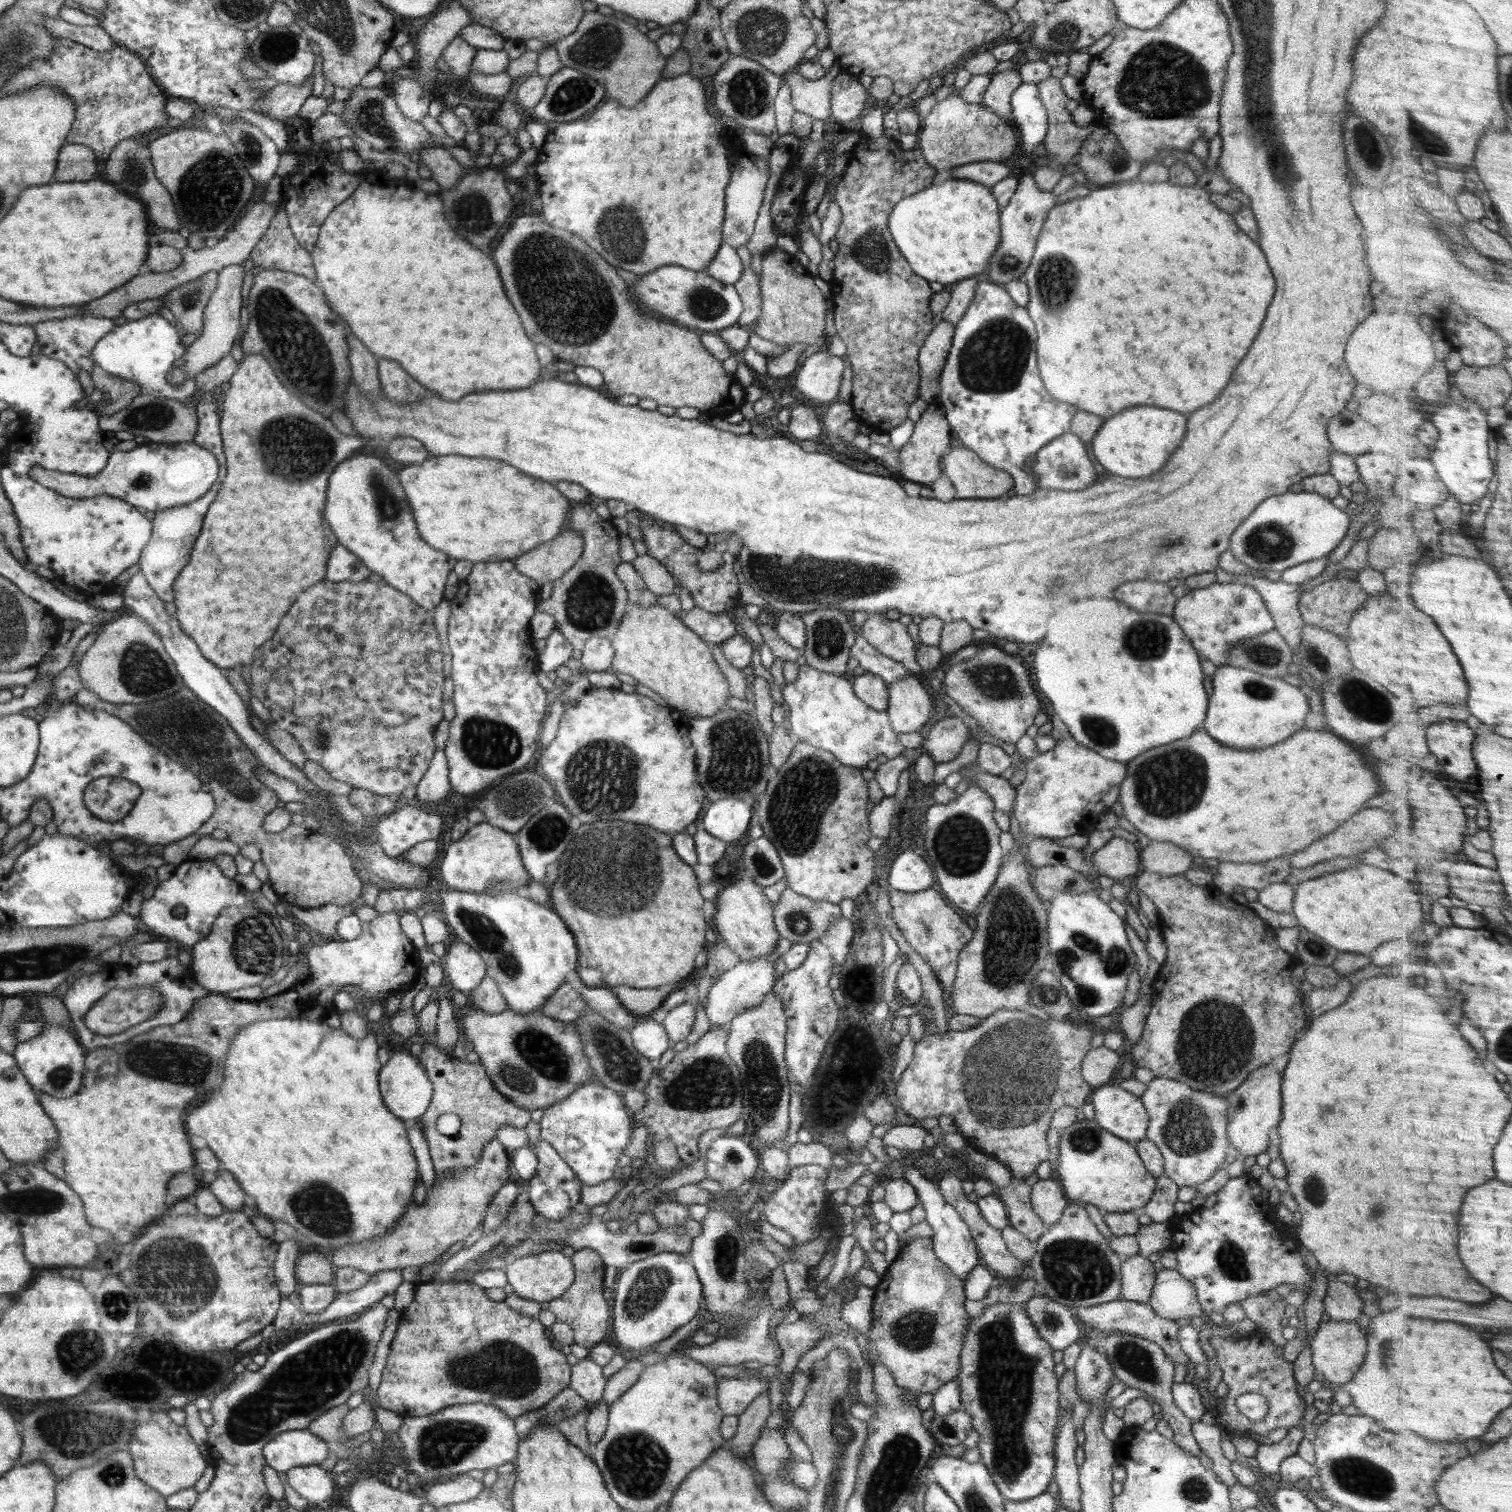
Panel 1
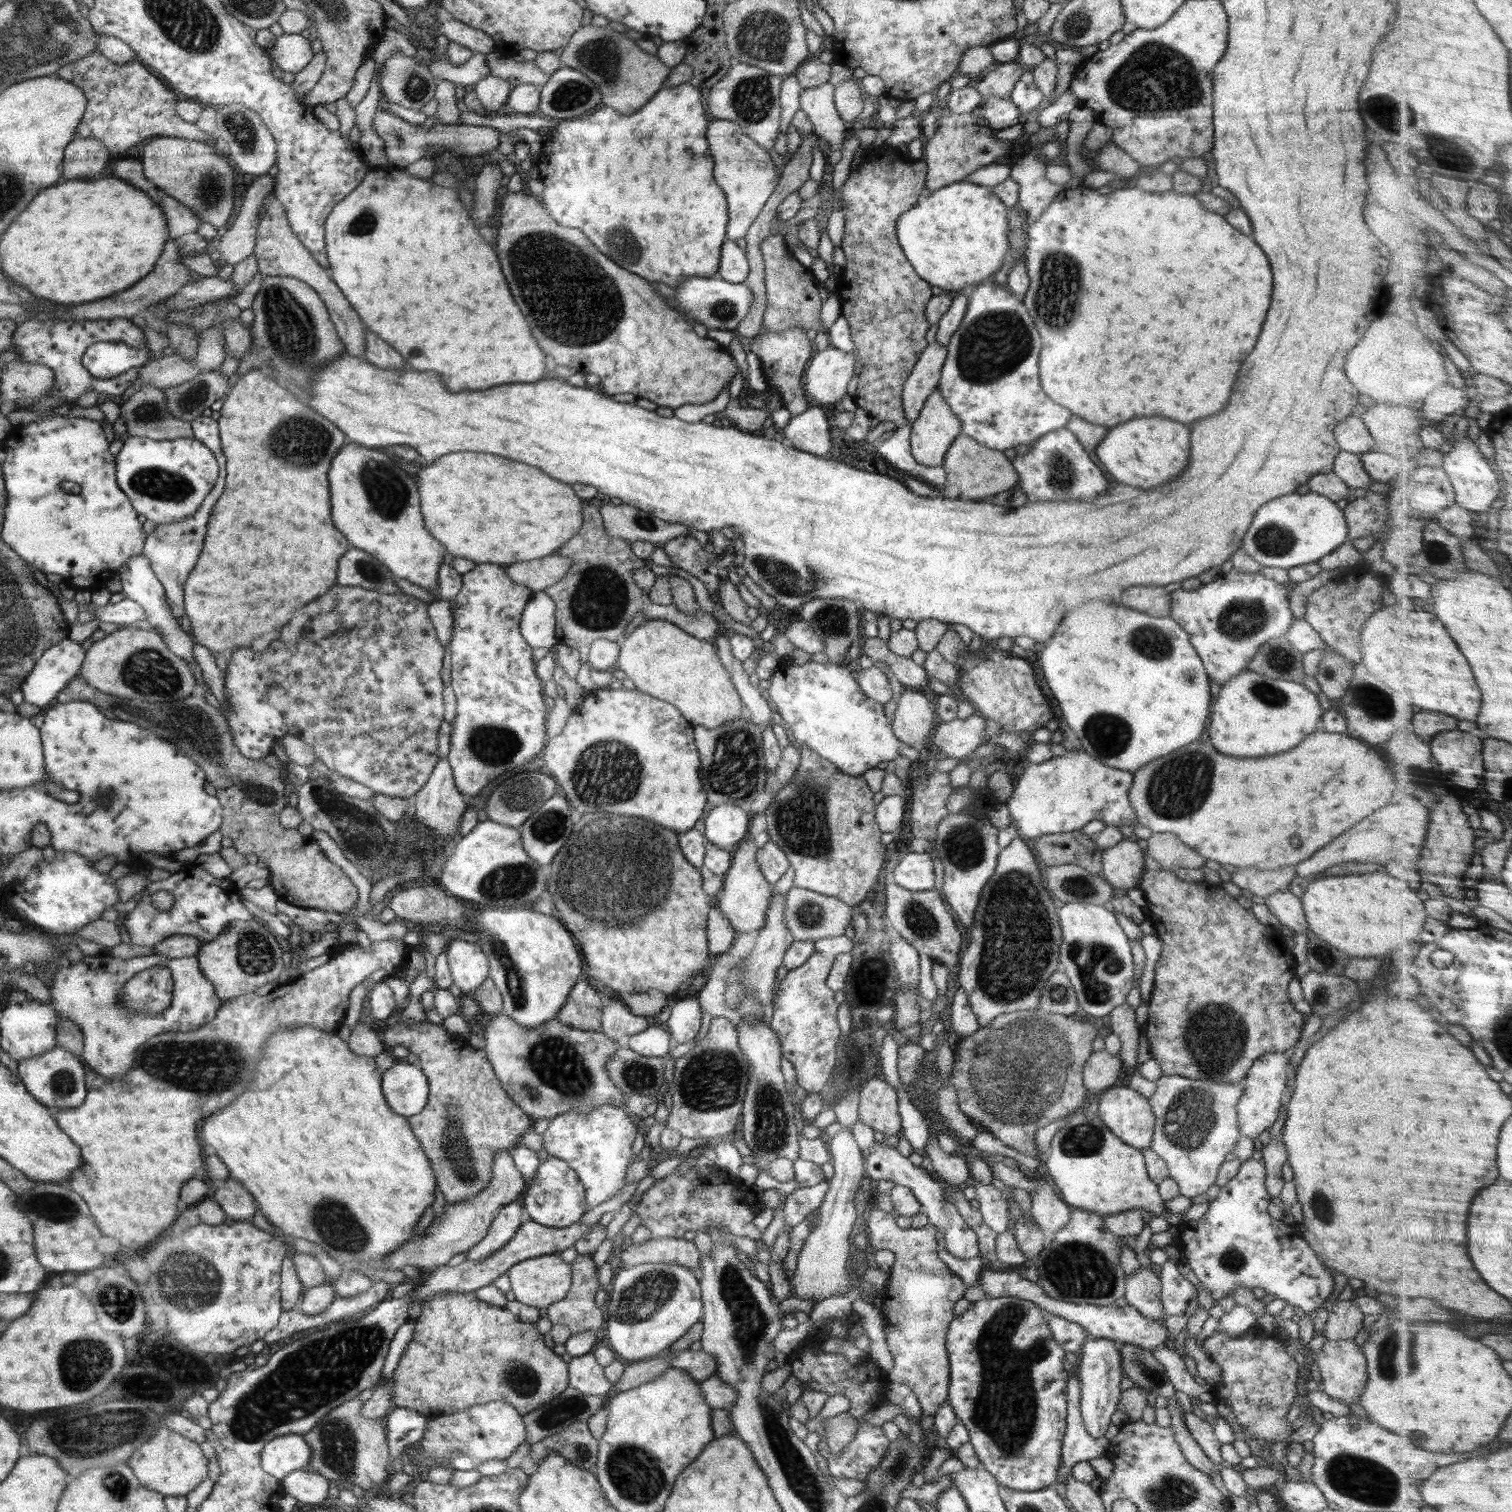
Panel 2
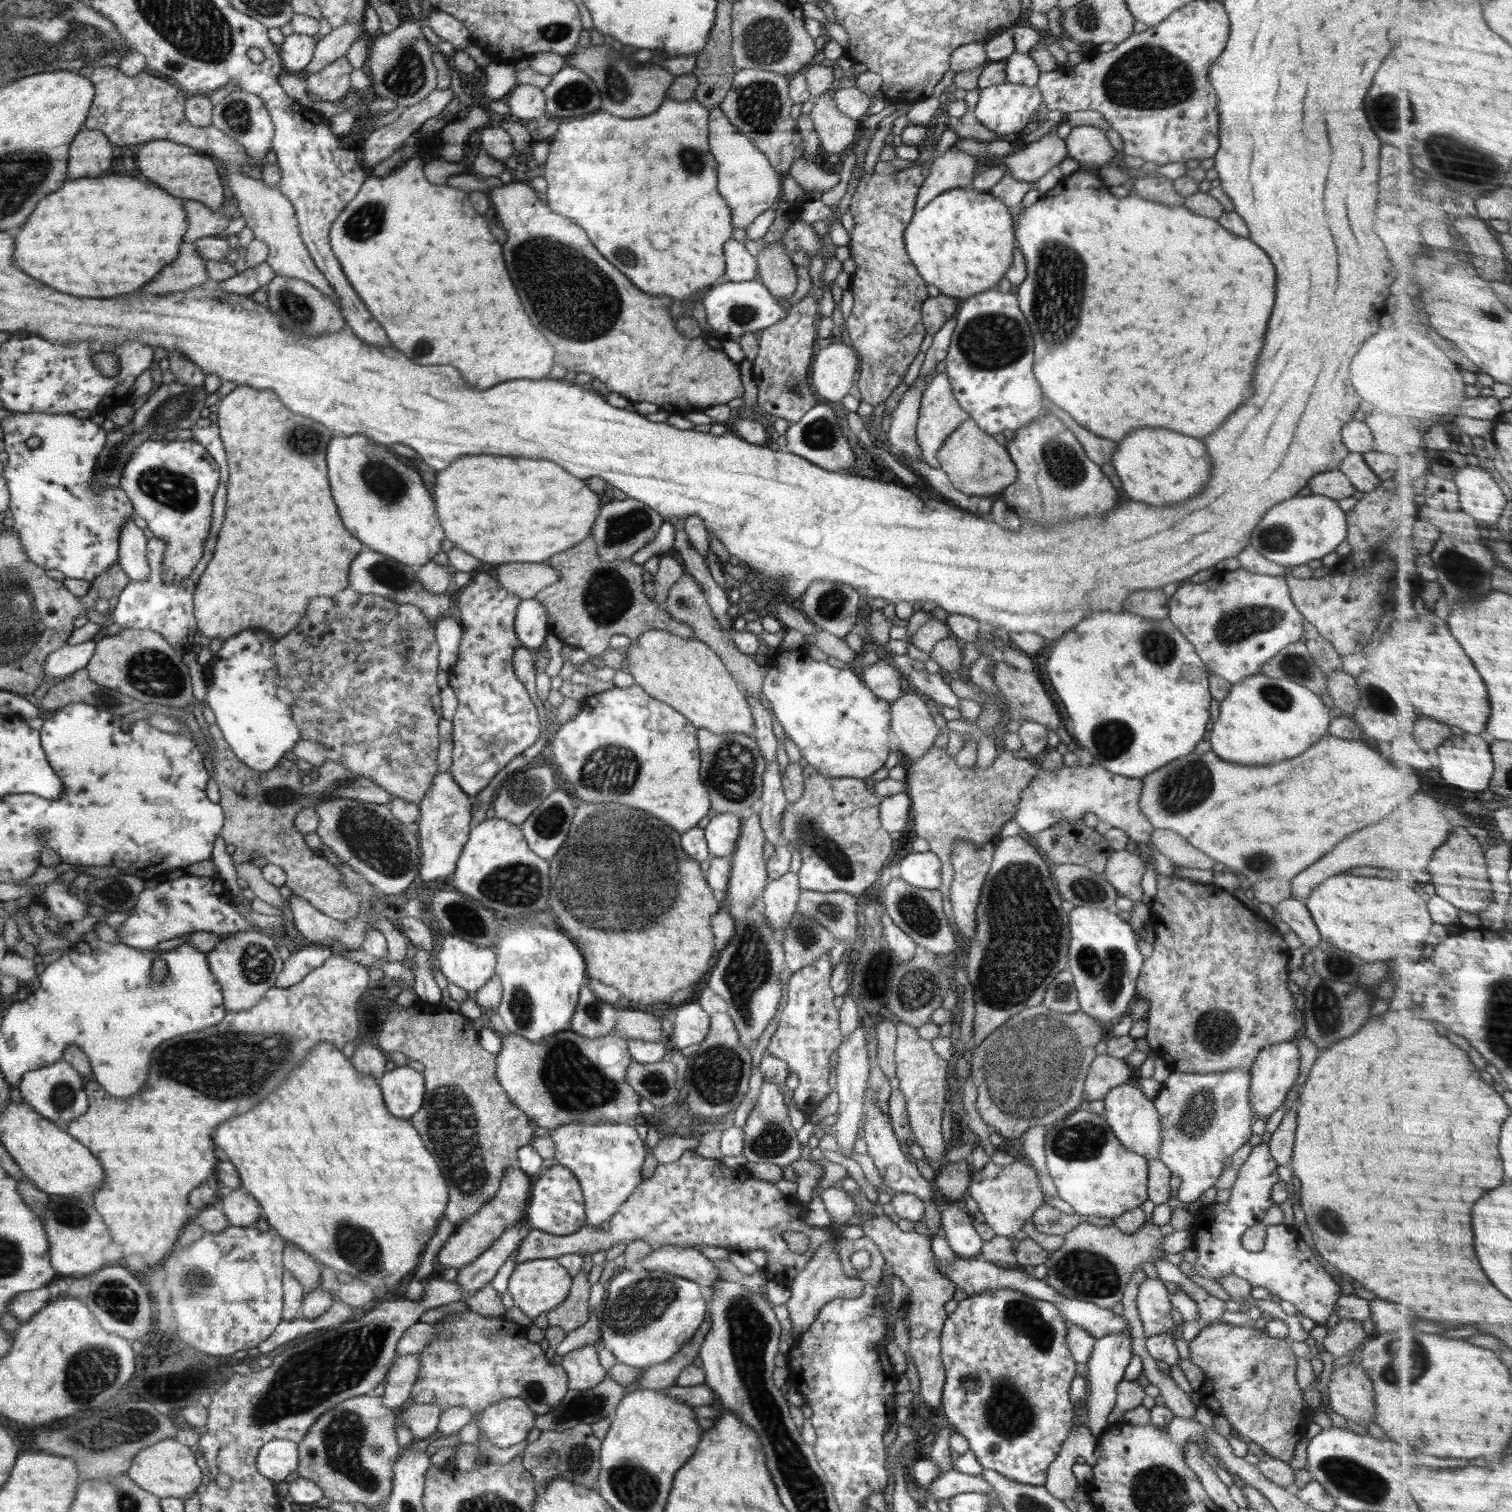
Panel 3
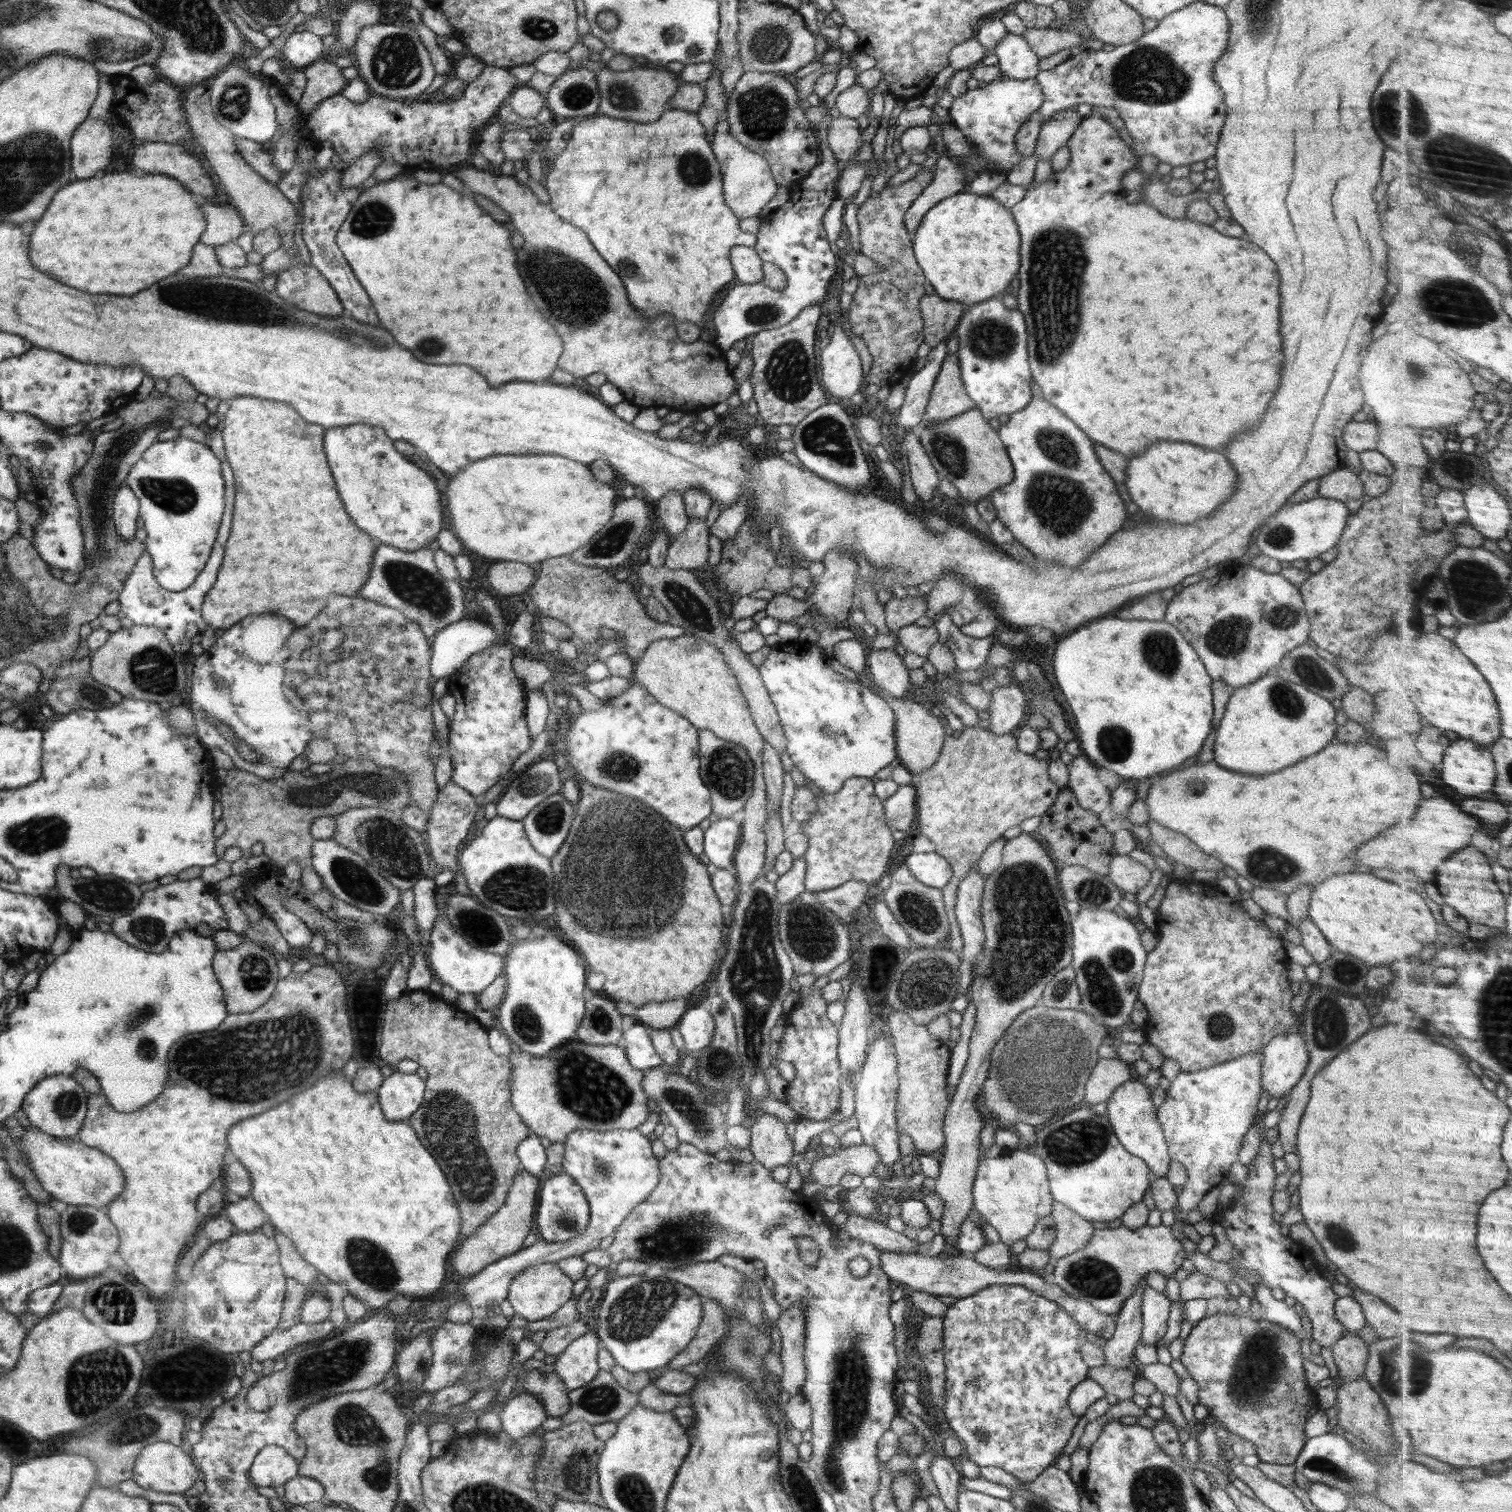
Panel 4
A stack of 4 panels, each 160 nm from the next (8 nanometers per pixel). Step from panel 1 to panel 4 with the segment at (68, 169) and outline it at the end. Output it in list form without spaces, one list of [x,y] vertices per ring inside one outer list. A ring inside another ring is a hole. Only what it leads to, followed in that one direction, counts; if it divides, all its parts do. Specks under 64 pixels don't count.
[[[86,118],[71,138],[71,169],[78,178],[92,178],[110,164],[116,151],[110,125],[101,119]]]

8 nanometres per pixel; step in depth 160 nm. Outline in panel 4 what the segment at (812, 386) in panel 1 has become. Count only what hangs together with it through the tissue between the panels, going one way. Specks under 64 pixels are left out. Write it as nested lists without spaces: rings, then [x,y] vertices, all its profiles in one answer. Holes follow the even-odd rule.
[[[834,324],[830,331],[830,337],[830,343],[820,352],[822,359],[822,381],[820,381],[820,384],[822,384],[822,388],[831,395],[837,396],[838,398],[850,399],[856,392],[866,388],[860,357],[852,341],[846,337],[846,333],[842,330],[842,324]]]

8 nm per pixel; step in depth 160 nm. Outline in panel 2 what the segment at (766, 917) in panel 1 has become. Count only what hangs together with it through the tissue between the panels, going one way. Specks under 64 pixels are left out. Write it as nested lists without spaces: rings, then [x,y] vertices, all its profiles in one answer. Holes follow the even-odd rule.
[[[752,837],[746,840],[741,840],[739,844],[732,851],[731,865],[727,873],[723,876],[722,888],[717,892],[717,908],[722,912],[722,916],[728,919],[730,926],[734,928],[736,934],[750,934],[757,933],[766,926],[766,911],[769,907],[769,900],[772,892],[772,885],[764,878],[758,863],[756,862],[757,848],[751,841]]]

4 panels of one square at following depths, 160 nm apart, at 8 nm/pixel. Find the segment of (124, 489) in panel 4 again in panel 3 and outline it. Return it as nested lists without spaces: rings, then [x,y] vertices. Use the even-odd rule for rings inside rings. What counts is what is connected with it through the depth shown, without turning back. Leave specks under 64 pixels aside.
[[[130,517],[119,534],[119,566],[126,572],[128,582],[144,582],[150,576],[146,547],[144,531]]]

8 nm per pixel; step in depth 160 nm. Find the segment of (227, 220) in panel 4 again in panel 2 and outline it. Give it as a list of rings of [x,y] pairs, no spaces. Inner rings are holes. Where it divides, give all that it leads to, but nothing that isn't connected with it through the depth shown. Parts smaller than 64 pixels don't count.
[[[164,196],[162,208],[164,208],[166,222],[168,222],[166,230],[168,230],[170,238],[176,240],[184,234],[196,233],[201,220],[187,206],[172,196]]]

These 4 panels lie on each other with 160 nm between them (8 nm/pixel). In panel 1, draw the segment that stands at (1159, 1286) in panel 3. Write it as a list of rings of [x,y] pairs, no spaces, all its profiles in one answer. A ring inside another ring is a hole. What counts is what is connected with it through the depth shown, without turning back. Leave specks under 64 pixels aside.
[[[1140,1254],[1121,1261],[1121,1297],[1132,1302],[1147,1303],[1157,1277],[1156,1269]]]

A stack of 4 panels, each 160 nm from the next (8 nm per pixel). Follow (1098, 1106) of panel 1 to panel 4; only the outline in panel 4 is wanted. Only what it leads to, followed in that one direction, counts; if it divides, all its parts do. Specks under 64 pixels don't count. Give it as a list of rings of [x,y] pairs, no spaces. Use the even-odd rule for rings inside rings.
[[[1134,1079],[1124,1082],[1116,1088],[1107,1100],[1106,1115],[1116,1138],[1122,1143],[1122,1146],[1130,1154],[1144,1160],[1152,1176],[1165,1177],[1173,1158],[1169,1155],[1163,1130],[1160,1121],[1157,1119],[1157,1107],[1151,1101],[1150,1089]]]

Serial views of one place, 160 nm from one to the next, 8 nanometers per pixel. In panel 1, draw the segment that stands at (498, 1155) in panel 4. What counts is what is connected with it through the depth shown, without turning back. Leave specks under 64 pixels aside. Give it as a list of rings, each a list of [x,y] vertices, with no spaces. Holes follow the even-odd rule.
[[[423,1034],[423,1055],[419,1062],[427,1072],[433,1086],[433,1095],[426,1112],[419,1118],[423,1123],[433,1167],[437,1174],[447,1174],[449,1170],[461,1170],[463,1166],[474,1166],[482,1156],[483,1148],[497,1136],[501,1126],[524,1129],[530,1122],[531,1111],[516,1106],[500,1094],[480,1063],[459,1062],[448,1056],[436,1045],[433,1037]],[[441,1114],[457,1114],[461,1120],[458,1134],[444,1136],[436,1130],[436,1120]]]

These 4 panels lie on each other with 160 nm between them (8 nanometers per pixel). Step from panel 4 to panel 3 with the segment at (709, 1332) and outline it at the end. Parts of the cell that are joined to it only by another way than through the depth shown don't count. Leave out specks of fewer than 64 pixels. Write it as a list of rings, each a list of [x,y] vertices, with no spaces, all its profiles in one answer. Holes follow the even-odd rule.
[[[704,1321],[689,1342],[684,1344],[672,1358],[669,1358],[666,1362],[654,1364],[642,1370],[635,1387],[662,1390],[663,1388],[674,1385],[682,1369],[689,1364],[693,1364],[694,1358],[699,1356],[700,1347],[710,1327],[711,1324],[708,1321]]]

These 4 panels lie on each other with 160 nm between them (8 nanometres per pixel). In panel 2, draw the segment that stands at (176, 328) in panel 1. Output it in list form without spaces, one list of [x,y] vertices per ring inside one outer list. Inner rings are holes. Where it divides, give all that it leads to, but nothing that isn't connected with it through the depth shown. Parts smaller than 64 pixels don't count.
[[[147,341],[143,346],[128,346],[125,342],[92,343],[83,354],[82,364],[96,378],[110,380],[131,368],[146,366],[150,356]]]

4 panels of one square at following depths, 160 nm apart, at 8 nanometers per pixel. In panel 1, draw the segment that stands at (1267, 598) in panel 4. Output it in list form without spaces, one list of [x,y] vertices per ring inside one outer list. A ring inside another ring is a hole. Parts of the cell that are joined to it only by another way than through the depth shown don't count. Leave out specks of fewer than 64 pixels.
[[[1214,582],[1205,588],[1190,589],[1175,602],[1172,617],[1190,639],[1198,656],[1217,667],[1229,664],[1229,650],[1241,640],[1275,629],[1271,612],[1260,593],[1244,583]]]

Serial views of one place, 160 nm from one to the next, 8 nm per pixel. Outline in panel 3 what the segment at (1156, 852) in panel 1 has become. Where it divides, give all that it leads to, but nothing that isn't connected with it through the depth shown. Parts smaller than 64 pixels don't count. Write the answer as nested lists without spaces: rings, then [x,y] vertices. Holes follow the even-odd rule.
[[[1154,829],[1151,842],[1173,864],[1186,868],[1213,870],[1217,862],[1192,846],[1183,836],[1168,829]]]

